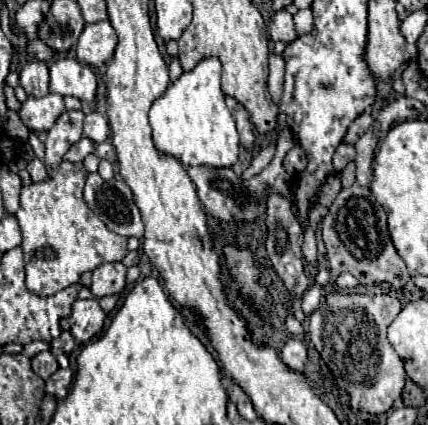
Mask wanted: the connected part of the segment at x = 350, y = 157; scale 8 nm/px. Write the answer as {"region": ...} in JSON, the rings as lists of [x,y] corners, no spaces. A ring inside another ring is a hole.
{"region":[[[341,142],[339,148],[337,148],[337,152],[335,152],[335,156],[333,156],[333,166],[335,166],[335,170],[341,172],[341,170],[343,170],[349,162],[353,162],[353,160],[355,160],[355,146]]]}

